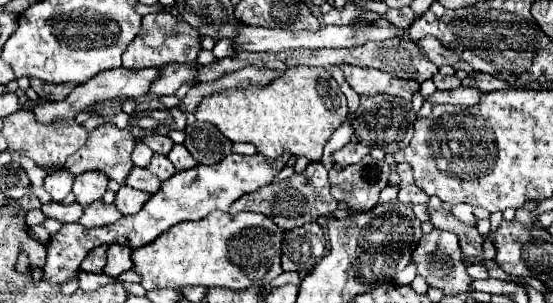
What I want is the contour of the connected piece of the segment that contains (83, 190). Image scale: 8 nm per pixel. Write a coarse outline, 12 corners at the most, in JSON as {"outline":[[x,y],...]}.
{"outline":[[100,172],[74,178],[76,202],[88,206],[106,192]]}

